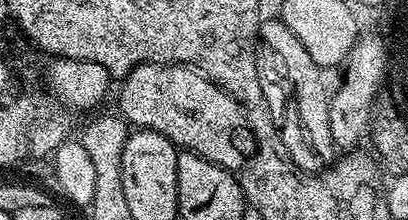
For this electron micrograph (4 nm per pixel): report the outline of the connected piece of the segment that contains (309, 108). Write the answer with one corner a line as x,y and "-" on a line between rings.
264,18
259,24
257,32
258,38
279,58
279,63
283,66
283,71
287,75
288,81
293,87
295,95
295,111
299,114
299,123
307,130
307,135
315,143
332,142
331,138
331,122
329,121
329,113
331,112
331,104
327,92
323,87
323,71
313,61
313,57
309,57
305,45
301,45
301,41
296,35
289,30
289,25
285,25
282,18
275,19

